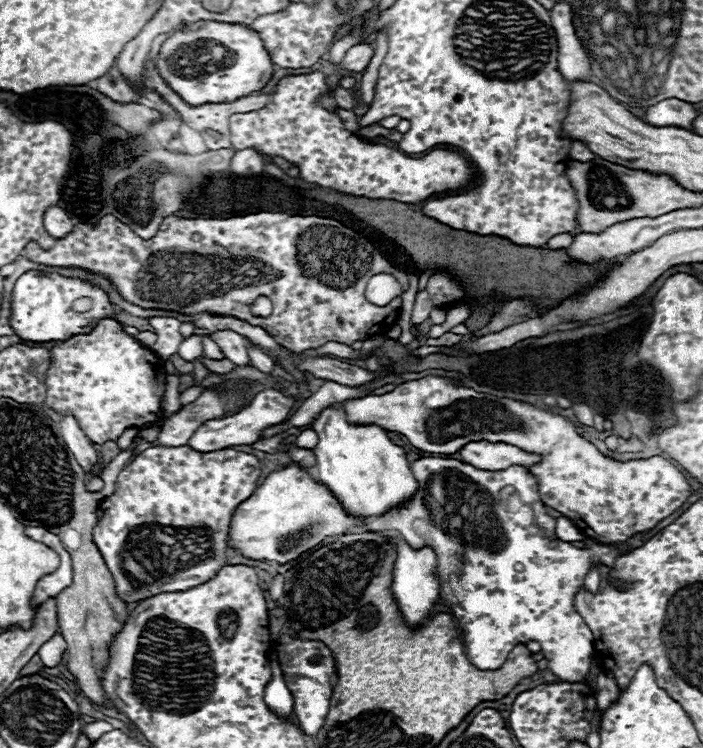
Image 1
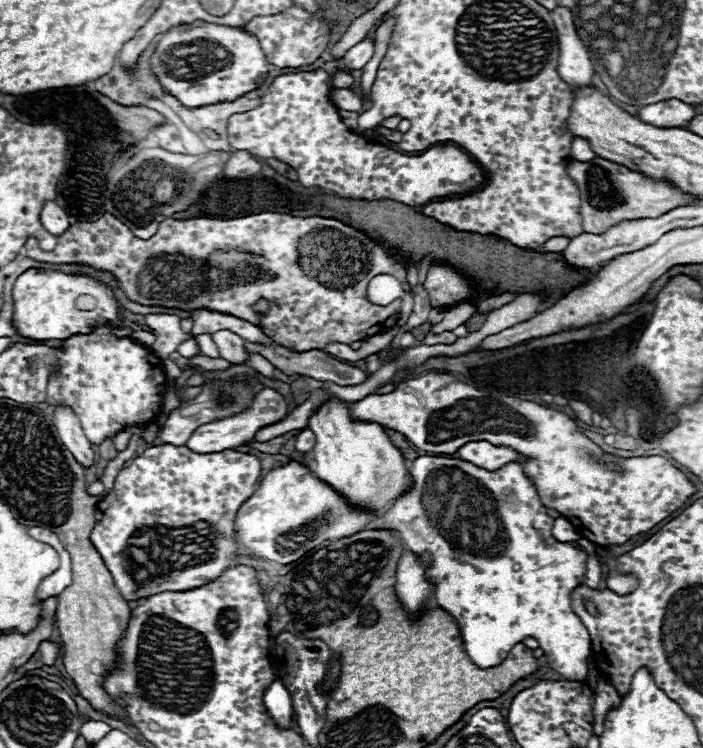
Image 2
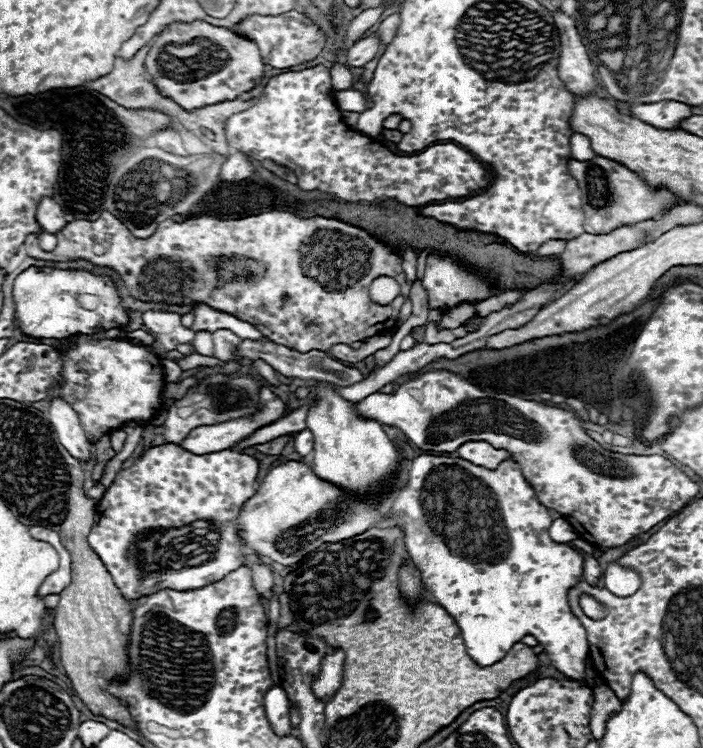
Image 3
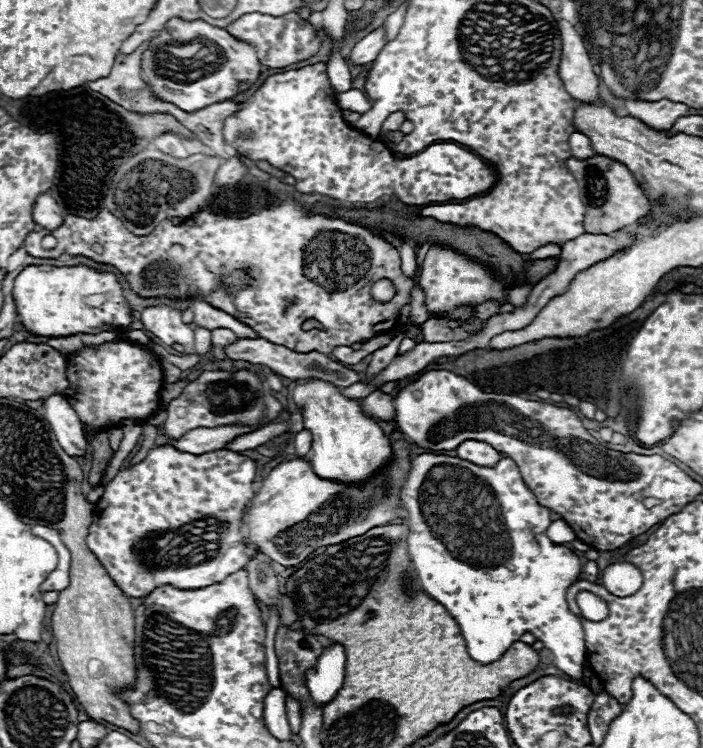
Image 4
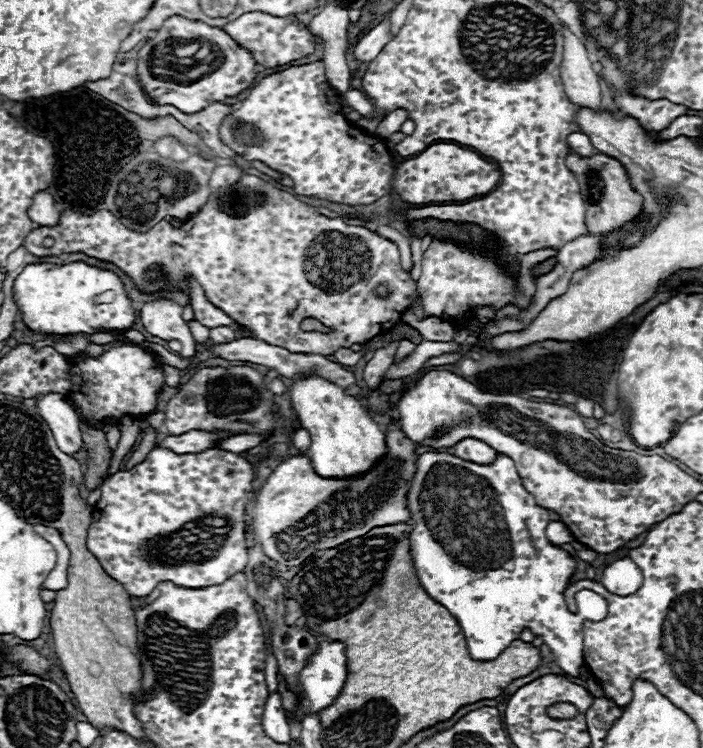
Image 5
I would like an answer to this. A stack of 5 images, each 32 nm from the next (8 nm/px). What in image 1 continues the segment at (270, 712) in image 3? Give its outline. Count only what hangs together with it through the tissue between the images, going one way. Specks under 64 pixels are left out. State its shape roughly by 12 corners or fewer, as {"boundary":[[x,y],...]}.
{"boundary":[[272,652],[272,680],[264,702],[278,716],[292,716],[294,698],[282,680],[282,670]]}

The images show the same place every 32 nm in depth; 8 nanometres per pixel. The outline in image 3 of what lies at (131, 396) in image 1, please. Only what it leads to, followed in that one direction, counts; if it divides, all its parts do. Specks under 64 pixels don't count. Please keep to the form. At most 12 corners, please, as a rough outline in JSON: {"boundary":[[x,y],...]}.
{"boundary":[[130,340],[62,352],[60,396],[90,440],[162,408],[164,370]]}

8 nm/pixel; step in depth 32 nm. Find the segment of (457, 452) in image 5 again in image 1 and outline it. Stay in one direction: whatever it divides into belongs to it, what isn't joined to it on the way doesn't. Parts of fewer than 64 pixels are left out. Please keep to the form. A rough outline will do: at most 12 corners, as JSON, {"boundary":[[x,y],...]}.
{"boundary":[[488,440],[460,448],[464,462],[482,470],[530,466],[536,454]]}

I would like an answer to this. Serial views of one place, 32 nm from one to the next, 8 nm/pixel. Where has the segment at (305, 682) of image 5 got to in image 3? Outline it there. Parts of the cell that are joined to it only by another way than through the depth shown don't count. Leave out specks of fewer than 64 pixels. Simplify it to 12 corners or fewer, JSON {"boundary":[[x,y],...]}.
{"boundary":[[332,648],[312,682],[318,700],[330,700],[342,686],[344,652]]}

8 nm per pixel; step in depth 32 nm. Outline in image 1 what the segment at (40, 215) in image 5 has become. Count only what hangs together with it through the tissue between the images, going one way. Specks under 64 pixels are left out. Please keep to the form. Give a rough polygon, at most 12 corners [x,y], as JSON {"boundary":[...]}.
{"boundary":[[62,208],[44,212],[44,228],[62,238],[72,230],[72,220]]}

